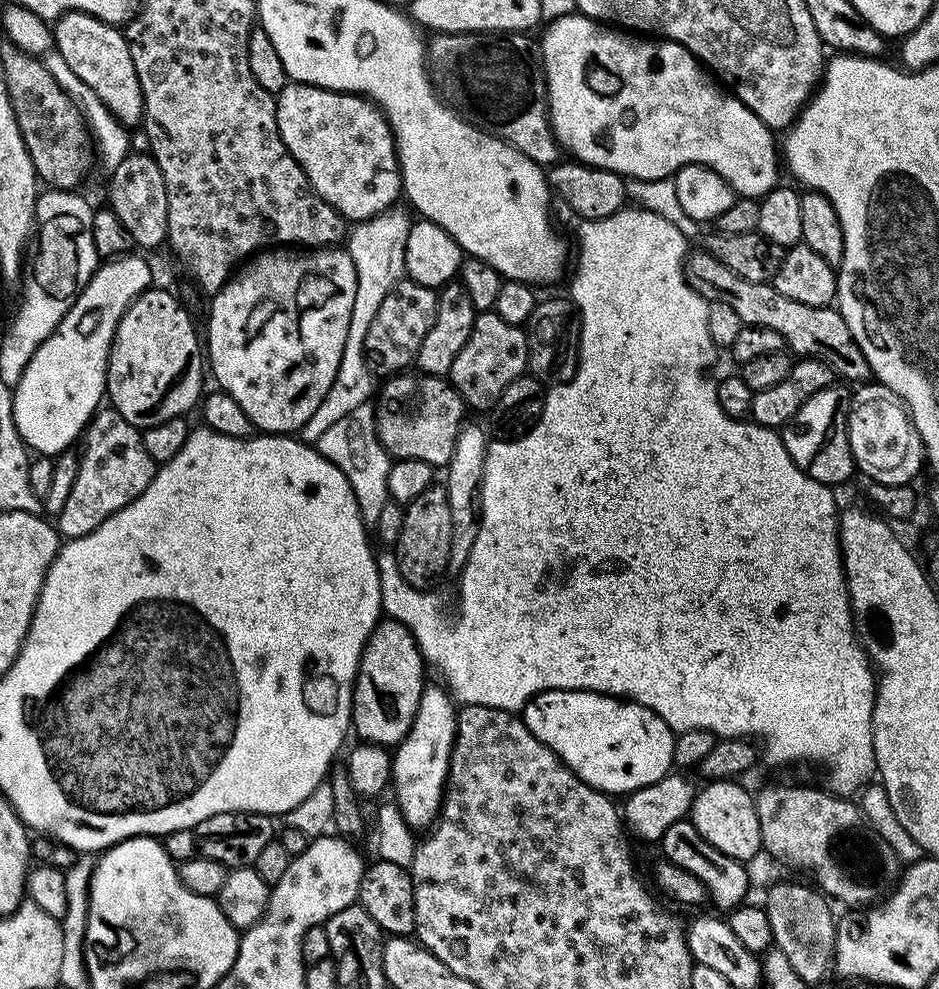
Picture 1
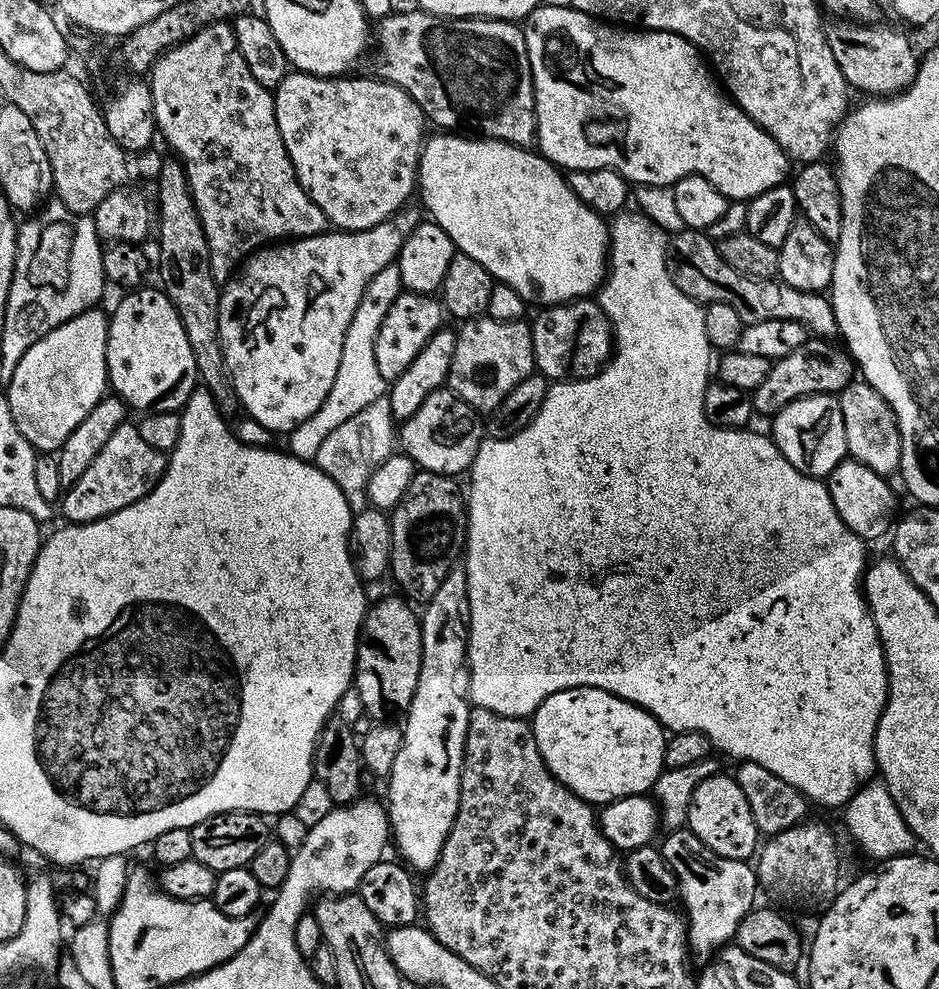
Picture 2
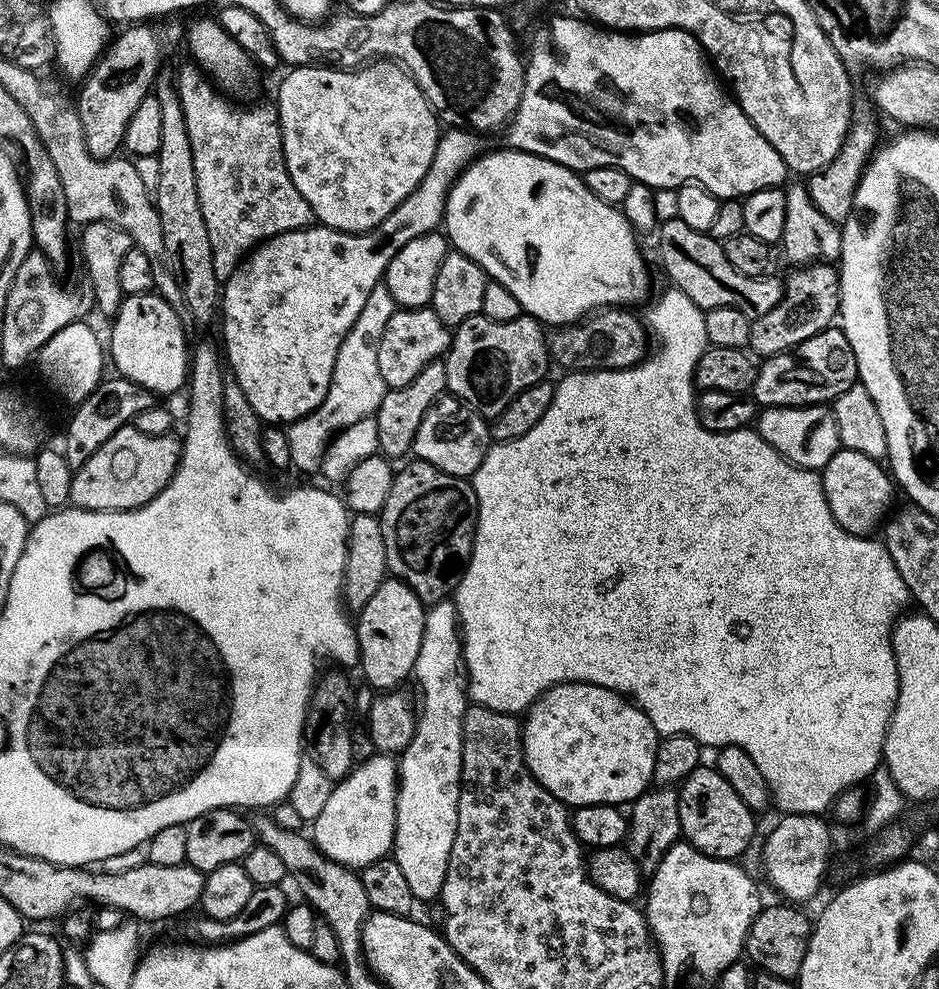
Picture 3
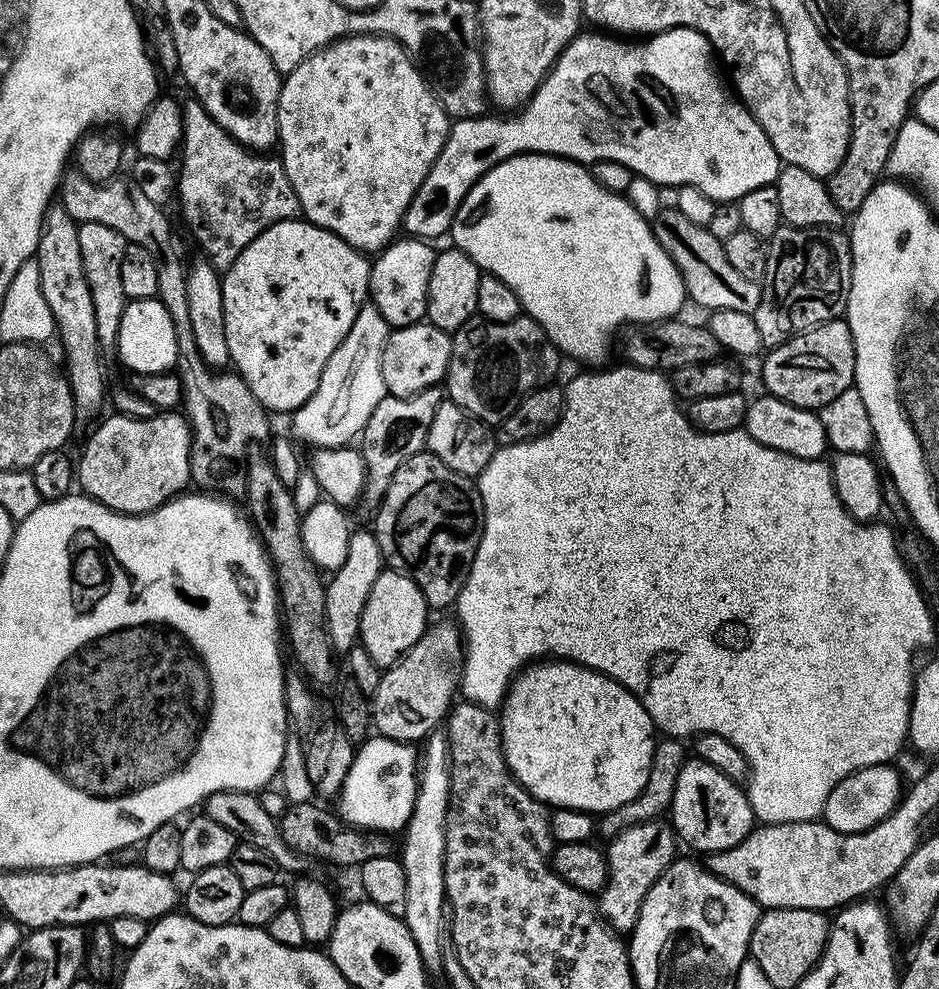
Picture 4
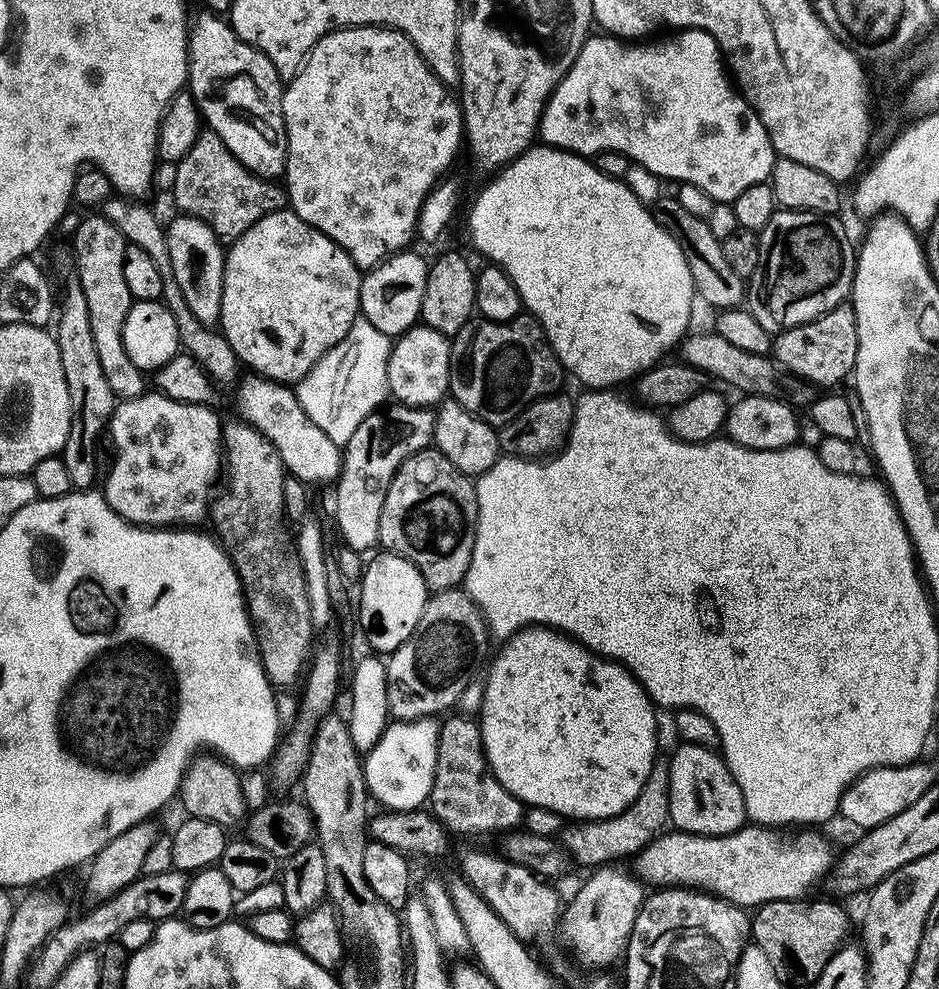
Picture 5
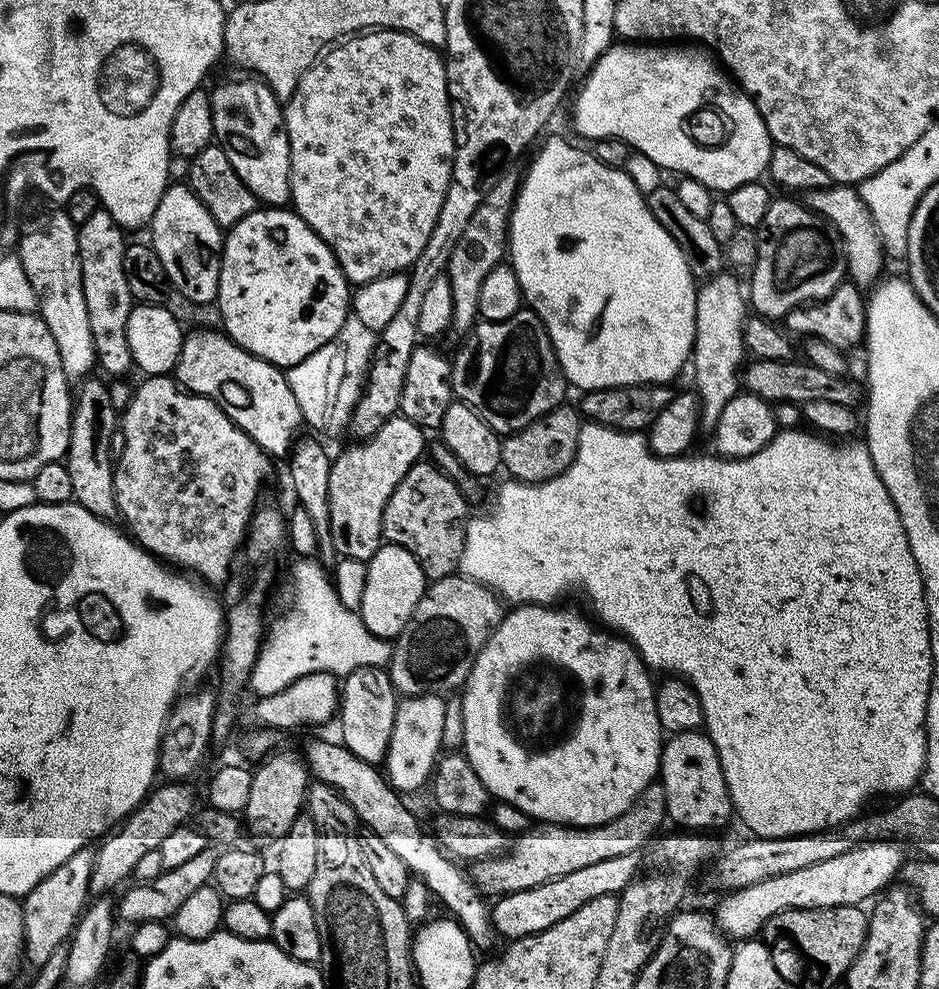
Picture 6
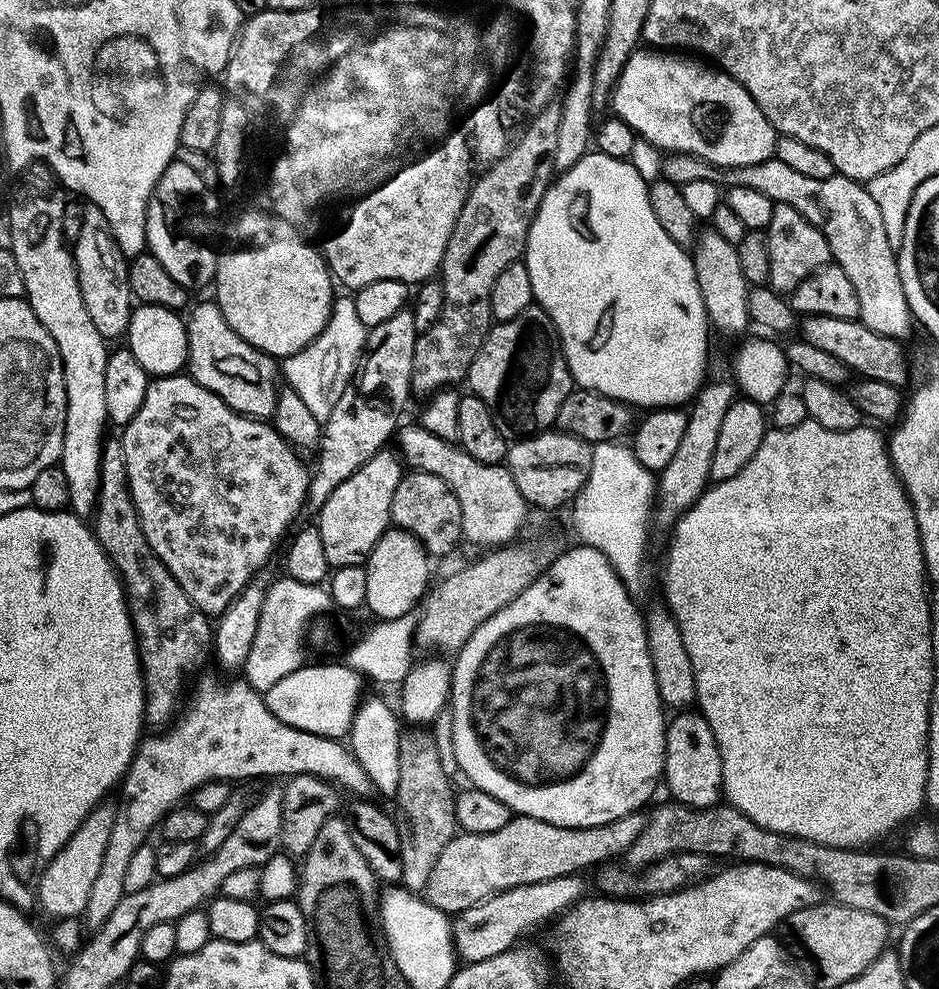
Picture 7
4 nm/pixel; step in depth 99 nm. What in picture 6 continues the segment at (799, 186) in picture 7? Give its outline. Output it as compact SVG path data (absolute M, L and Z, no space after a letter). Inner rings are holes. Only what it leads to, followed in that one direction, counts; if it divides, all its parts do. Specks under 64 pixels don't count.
M833 186L814 190L807 193L806 203L813 212L823 216L834 229L835 235L842 245L842 251L848 259L848 276L851 283L857 286L875 285L881 279L880 271L884 268L886 253L884 243L880 241L880 235L874 226L874 218L870 214L866 202L862 202L859 191L852 186Z

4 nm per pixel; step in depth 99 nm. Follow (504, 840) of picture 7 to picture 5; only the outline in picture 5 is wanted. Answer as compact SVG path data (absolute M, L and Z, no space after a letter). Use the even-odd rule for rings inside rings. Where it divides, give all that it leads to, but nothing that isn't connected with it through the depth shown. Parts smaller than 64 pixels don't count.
M657 762L652 765L652 773L642 786L638 798L626 806L616 816L608 816L605 820L582 820L572 822L563 829L562 843L572 855L573 861L587 870L595 870L601 866L612 866L623 856L635 857L651 840L655 840L665 831L670 814L670 774L667 763Z

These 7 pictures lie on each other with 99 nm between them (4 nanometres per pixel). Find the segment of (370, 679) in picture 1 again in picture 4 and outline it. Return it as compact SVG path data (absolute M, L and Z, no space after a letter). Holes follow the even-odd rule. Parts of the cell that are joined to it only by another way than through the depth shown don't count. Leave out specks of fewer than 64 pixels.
M385 570L378 574L370 598L366 598L366 610L362 610L359 643L368 651L369 658L381 669L391 668L405 652L422 638L430 623L430 609L422 590L404 572Z

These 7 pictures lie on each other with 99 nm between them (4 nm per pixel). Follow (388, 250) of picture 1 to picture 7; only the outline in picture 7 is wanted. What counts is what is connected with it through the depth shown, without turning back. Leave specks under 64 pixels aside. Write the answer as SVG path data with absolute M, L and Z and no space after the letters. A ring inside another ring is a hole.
M337 295L332 302L332 313L318 338L307 344L298 354L285 356L282 360L282 376L287 387L294 389L298 396L306 402L307 409L314 418L323 422L328 419L330 410L338 406L338 398L342 398L342 390L352 381L356 373L356 364L364 349L366 329L362 318L358 318L358 309L354 307L351 295Z

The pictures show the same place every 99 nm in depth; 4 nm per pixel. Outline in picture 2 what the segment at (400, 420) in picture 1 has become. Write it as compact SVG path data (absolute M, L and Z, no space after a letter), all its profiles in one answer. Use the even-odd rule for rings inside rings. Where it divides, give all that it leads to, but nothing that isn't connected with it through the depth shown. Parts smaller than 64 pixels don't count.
M447 386L428 395L426 402L422 402L412 417L403 421L398 428L399 451L410 457L417 469L453 478L459 477L459 472L467 473L471 469L478 446L484 439L486 424L481 413Z

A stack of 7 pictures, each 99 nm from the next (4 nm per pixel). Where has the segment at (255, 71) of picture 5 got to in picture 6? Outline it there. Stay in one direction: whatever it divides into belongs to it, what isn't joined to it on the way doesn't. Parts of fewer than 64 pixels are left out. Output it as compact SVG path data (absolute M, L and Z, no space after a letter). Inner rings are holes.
M243 77L238 82L226 82L215 91L211 91L212 117L214 118L214 136L226 158L230 158L230 166L246 182L246 186L256 195L257 201L264 206L284 206L291 201L290 190L290 142L288 131L284 128L284 109L282 102L272 90L259 78Z

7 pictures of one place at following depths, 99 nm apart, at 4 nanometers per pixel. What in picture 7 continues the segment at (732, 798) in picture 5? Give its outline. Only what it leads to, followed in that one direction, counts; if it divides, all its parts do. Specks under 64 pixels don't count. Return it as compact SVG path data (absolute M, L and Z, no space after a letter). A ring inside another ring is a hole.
M680 710L667 721L664 730L663 783L668 783L668 792L673 801L688 808L710 808L722 800L724 775L720 748L716 745L710 722L696 710Z

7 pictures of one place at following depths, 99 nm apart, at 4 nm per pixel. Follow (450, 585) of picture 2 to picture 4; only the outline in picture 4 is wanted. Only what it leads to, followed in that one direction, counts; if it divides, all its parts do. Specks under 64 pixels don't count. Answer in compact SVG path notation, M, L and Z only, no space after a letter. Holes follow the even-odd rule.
M443 735L427 737L422 748L422 767L418 772L416 801L412 817L403 833L406 874L406 910L403 922L410 930L420 951L423 967L441 967L440 927L446 924L446 893L444 890L444 827L448 821L448 798L452 795L452 774L448 758L448 741Z

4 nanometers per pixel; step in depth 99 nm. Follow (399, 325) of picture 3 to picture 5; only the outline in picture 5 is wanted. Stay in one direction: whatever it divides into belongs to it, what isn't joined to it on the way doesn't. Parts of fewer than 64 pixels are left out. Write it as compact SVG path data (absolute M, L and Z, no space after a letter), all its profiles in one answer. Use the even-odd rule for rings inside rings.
M422 323L395 337L386 366L389 397L402 406L435 409L449 395L451 353L451 339Z

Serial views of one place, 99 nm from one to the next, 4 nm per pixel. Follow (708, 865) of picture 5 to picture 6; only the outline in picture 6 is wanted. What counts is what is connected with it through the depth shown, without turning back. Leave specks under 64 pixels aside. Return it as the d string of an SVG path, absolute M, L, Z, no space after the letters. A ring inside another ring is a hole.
M637 853L622 854L618 858L606 858L606 862L596 862L585 869L574 870L562 878L548 880L546 883L532 887L528 891L511 892L499 897L492 906L493 931L506 940L532 936L556 925L562 918L581 909L586 902L602 896L616 896L623 892L627 884L637 879L641 857Z

